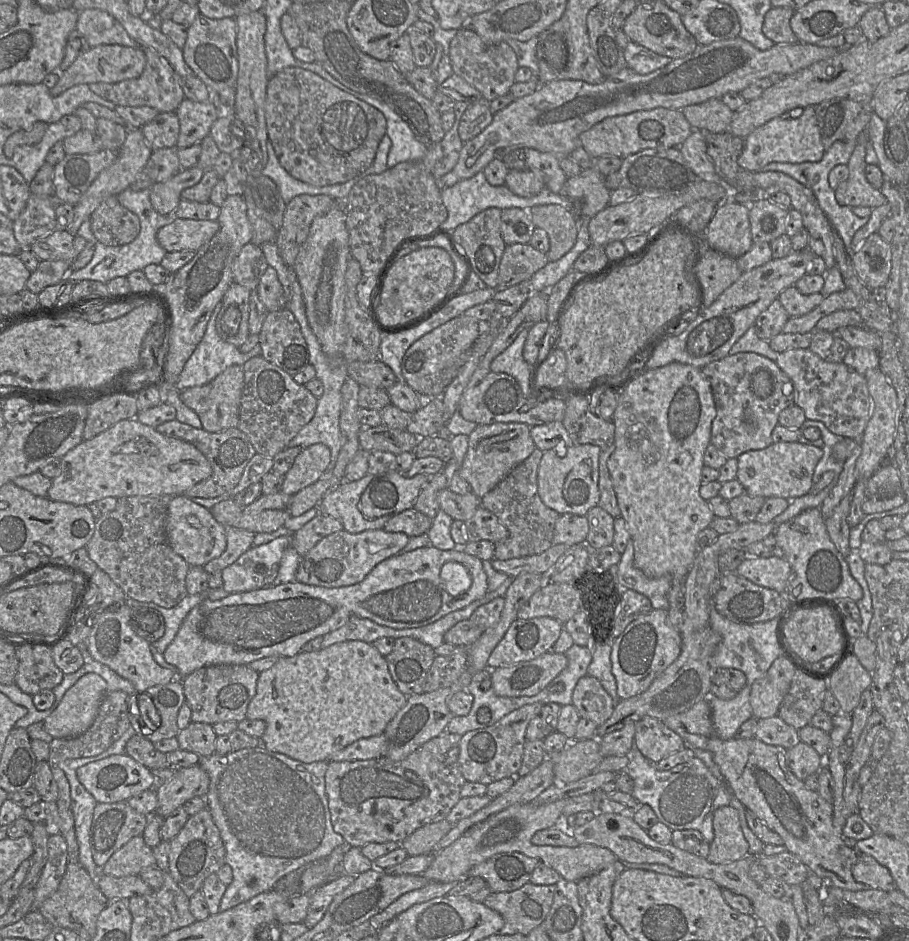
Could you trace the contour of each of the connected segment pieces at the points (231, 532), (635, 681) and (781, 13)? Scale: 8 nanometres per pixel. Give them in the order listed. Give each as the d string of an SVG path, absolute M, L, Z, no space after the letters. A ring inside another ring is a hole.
M227 528L226 537L227 546L223 554L203 566L208 574L222 571L247 552L252 547L255 533L245 529Z
M652 609L649 613L631 622L615 639L611 651L612 673L616 679L619 699L625 700L646 691L653 680L677 659L680 652L681 635L670 624L666 610Z
M771 7L764 16L763 34L775 44L794 44L799 42L790 26L795 10L790 7Z

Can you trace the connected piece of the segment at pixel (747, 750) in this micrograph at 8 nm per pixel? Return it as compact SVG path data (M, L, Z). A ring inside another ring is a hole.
M703 699L688 710L663 720L664 724L684 741L685 747L701 749L712 754L727 787L745 807L776 832L783 840L786 850L798 857L811 873L823 879L826 887L850 891L868 890L866 884L854 880L852 867L858 851L848 847L844 837L833 824L833 805L817 791L807 789L789 769L787 750L781 746L768 745L759 739L720 739L714 732L712 711L708 700Z

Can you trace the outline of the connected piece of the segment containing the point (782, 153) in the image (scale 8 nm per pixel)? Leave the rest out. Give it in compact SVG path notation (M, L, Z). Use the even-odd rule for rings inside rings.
M807 106L802 111L793 109L788 113L782 113L780 116L753 130L744 138L744 142L744 148L738 158L738 164L750 172L762 171L771 162L793 164L818 162L823 158L825 153L814 106ZM795 112L801 113L799 116L791 117L791 115L795 115Z

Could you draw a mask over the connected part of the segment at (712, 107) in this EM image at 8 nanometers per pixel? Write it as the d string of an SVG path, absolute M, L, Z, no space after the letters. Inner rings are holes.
M718 98L688 105L681 109L693 129L704 132L727 132L734 112Z

